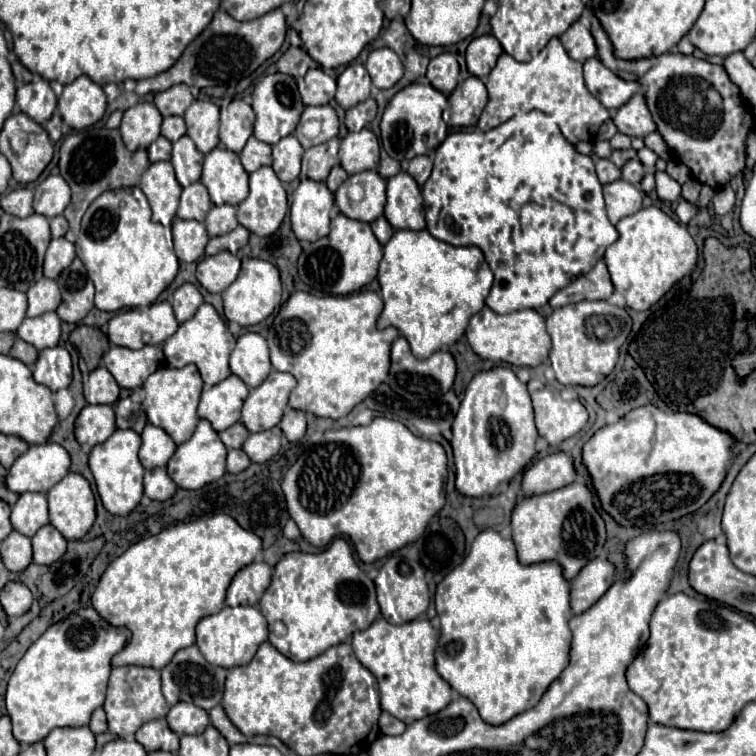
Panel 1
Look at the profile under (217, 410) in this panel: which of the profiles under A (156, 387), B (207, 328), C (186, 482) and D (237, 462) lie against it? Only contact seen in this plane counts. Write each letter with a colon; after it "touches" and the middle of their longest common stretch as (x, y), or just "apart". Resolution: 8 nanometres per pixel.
A: touches (198, 403)
B: touches (218, 382)
C: touches (211, 424)
D: apart

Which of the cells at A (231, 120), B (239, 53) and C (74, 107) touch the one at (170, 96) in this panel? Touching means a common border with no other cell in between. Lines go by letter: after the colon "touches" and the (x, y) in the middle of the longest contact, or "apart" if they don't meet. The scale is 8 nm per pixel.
A: apart
B: touches (172, 86)
C: apart

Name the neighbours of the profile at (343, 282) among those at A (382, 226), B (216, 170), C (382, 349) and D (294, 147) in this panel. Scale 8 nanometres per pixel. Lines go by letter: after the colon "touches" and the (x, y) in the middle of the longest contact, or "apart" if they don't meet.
A: touches (375, 235)
B: apart
C: touches (344, 294)
D: apart

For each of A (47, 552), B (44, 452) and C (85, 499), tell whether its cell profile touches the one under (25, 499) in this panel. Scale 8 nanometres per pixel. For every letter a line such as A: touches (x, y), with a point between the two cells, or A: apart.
A: touches (40, 528)
B: touches (33, 491)
C: touches (48, 508)

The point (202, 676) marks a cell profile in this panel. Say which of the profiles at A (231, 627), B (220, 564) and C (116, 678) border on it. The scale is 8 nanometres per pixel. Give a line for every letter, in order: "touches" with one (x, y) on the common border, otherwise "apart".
A: touches (207, 660)
B: touches (175, 654)
C: touches (161, 690)

